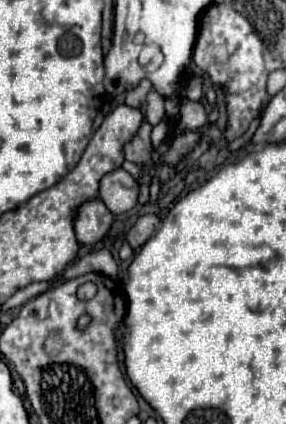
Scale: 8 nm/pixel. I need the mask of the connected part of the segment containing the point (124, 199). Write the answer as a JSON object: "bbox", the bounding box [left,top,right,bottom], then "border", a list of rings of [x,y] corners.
{"bbox":[99,169,139,215],"border":[[[125,169],[107,173],[101,179],[99,199],[107,205],[107,209],[113,215],[121,215],[133,209],[137,203],[137,197],[139,197],[139,183]]]}

